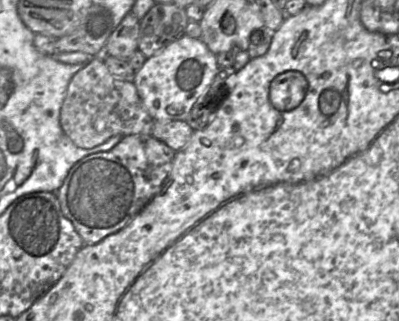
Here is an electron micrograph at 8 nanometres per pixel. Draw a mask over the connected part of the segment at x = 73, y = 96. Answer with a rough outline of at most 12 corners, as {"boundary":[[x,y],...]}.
{"boundary":[[94,57],[60,111],[79,148],[151,135],[133,82]]}

